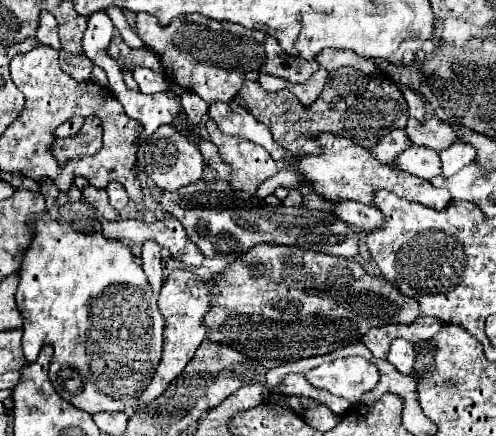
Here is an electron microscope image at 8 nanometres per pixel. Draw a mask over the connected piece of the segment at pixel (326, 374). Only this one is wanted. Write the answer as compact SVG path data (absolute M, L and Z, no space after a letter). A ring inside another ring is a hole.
M342 357L332 363L324 363L306 373L308 381L318 389L328 389L352 405L360 401L360 395L374 389L378 383L378 367L364 357Z

